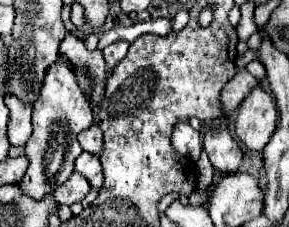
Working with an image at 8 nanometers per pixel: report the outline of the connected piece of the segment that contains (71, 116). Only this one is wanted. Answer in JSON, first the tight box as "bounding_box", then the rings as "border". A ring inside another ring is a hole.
{"bounding_box":[18,56,92,200],"border":[[[60,56],[60,60],[48,68],[48,76],[44,78],[44,88],[40,92],[40,104],[32,110],[32,136],[24,148],[24,154],[28,156],[28,170],[18,182],[26,196],[42,200],[48,192],[68,180],[74,170],[74,160],[82,154],[76,134],[88,126],[92,126],[92,108],[80,92],[76,76],[72,76],[72,64]]]}

